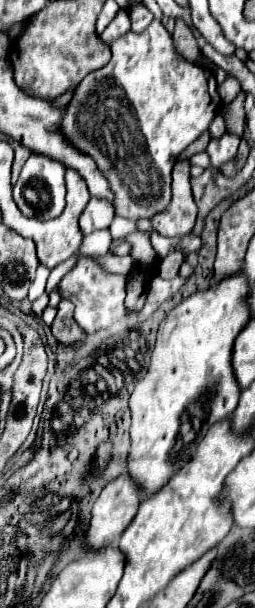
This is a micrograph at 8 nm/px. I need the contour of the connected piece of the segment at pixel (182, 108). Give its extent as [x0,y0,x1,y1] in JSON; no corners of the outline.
[63,19,219,221]

